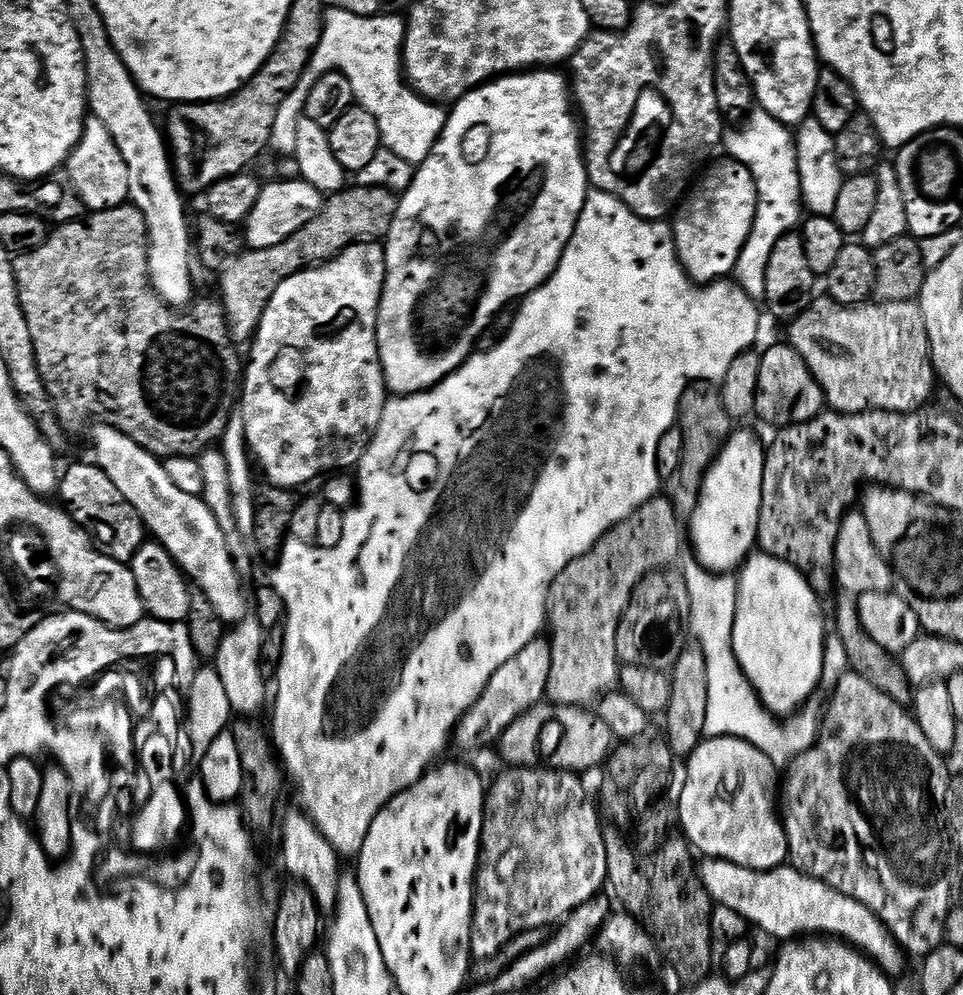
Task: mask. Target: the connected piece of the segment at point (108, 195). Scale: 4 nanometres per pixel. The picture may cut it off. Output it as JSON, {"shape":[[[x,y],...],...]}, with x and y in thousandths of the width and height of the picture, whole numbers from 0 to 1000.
{"shape":[[[92,116],[88,120],[85,139],[81,143],[81,147],[77,147],[77,151],[71,157],[70,173],[72,181],[70,184],[75,192],[81,195],[81,199],[86,203],[91,213],[105,213],[106,211],[114,211],[118,207],[134,204],[135,171],[131,171],[131,159],[127,159],[127,151],[123,151],[123,143],[118,143],[114,131],[110,131],[110,126],[101,117]]]}

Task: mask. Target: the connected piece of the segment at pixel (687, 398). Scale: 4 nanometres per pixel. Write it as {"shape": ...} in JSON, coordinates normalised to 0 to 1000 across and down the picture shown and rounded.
{"shape":[[[733,382],[717,386],[706,401],[704,435],[706,434],[706,486],[718,496],[726,495],[732,473],[744,462],[744,455],[752,449],[762,433],[762,423],[754,416],[747,389]]]}

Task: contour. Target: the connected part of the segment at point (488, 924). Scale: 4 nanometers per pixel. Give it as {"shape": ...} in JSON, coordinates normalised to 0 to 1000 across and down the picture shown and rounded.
{"shape":[[[529,771],[523,775],[528,776],[521,777],[512,788],[509,788],[503,802],[503,833],[498,839],[498,868],[494,872],[494,902],[490,905],[490,960],[494,965],[504,965],[517,959],[517,955],[521,955],[521,951],[525,951],[525,947],[530,947],[538,939],[556,933],[569,933],[585,926],[587,921],[600,915],[600,911],[604,911],[611,905],[620,904],[622,896],[619,895],[623,891],[626,893],[631,883],[629,850],[627,849],[628,833],[623,832],[625,820],[616,801],[615,804],[611,801],[611,796],[602,785],[605,783],[597,776],[578,776],[576,772]]]}

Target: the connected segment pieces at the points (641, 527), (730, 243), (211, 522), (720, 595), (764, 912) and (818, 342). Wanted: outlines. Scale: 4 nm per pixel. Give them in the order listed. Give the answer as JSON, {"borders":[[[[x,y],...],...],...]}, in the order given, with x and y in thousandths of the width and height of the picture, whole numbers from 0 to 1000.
{"borders":[[[[681,498],[675,505],[667,508],[654,521],[650,521],[646,525],[639,527],[628,539],[621,541],[621,545],[612,555],[604,557],[600,561],[596,561],[596,565],[592,565],[592,569],[588,569],[588,573],[584,573],[584,577],[579,577],[579,581],[573,587],[573,592],[569,595],[569,617],[567,620],[567,635],[571,640],[569,643],[569,648],[571,649],[571,683],[569,685],[568,703],[572,707],[582,708],[585,712],[610,713],[612,710],[618,709],[641,690],[642,680],[646,671],[640,662],[640,638],[642,637],[642,629],[644,628],[646,617],[650,613],[650,609],[654,605],[658,593],[669,584],[670,579],[675,578],[676,575],[688,575],[697,572],[701,568],[698,566],[702,562],[704,562],[703,564],[707,562],[706,535],[708,539],[708,525],[706,527],[702,521],[702,513],[699,507],[692,502],[692,498]]],[[[751,160],[718,186],[697,222],[702,258],[715,281],[728,287],[763,274],[766,255],[771,255],[771,247],[775,247],[775,239],[779,239],[783,215],[787,211],[787,191],[779,171],[775,171],[771,163]]],[[[107,424],[101,425],[96,434],[96,450],[100,453],[99,465],[127,492],[127,501],[143,513],[151,532],[160,538],[161,546],[167,547],[178,557],[180,565],[192,580],[222,609],[226,621],[240,629],[254,620],[253,591],[249,588],[250,576],[245,574],[245,564],[237,552],[237,540],[226,529],[226,521],[208,498],[185,492],[172,476],[169,465],[158,455],[143,448],[131,436]]],[[[722,561],[711,562],[708,567],[712,593],[717,593],[717,617],[714,630],[720,644],[727,650],[733,661],[733,673],[737,681],[737,706],[733,710],[731,735],[736,741],[765,740],[779,746],[800,766],[817,770],[845,751],[852,739],[853,725],[836,718],[827,718],[813,732],[811,725],[789,707],[781,687],[773,679],[764,659],[760,656],[762,617],[766,609],[765,580],[760,577],[735,575]]],[[[735,862],[730,866],[731,869],[726,869],[725,879],[740,906],[758,911],[758,915],[766,915],[766,919],[771,919],[782,934],[805,941],[810,947],[835,943],[840,939],[859,939],[896,957],[923,982],[930,983],[938,975],[940,958],[919,929],[903,914],[895,911],[895,907],[874,898],[871,892],[863,892],[861,888],[855,888],[821,870],[788,876],[757,864]]],[[[862,299],[844,301],[837,313],[830,320],[821,323],[817,327],[818,338],[817,345],[822,347],[825,352],[829,352],[829,356],[833,356],[833,360],[837,364],[837,368],[841,368],[841,372],[845,376],[845,380],[854,388],[856,393],[856,401],[859,409],[866,414],[880,414],[888,416],[890,414],[950,414],[958,411],[960,406],[968,398],[968,389],[974,386],[974,379],[971,370],[968,369],[968,353],[964,347],[964,337],[962,336],[962,326],[957,324],[957,312],[951,302],[942,302],[941,304],[902,304],[899,306],[871,306]]]]}

